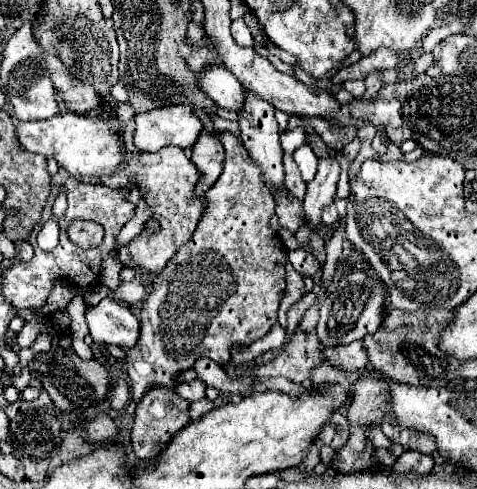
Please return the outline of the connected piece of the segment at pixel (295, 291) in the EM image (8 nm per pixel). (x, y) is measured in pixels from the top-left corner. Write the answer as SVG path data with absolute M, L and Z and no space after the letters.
M289 261L285 264L286 269L286 289L277 311L280 325L286 329L287 327L287 311L301 297L307 294L304 287L303 276L296 272Z

